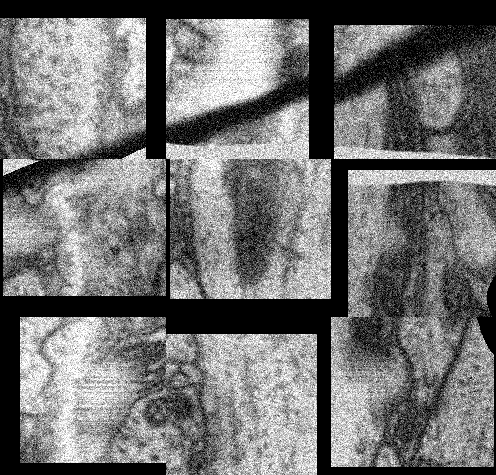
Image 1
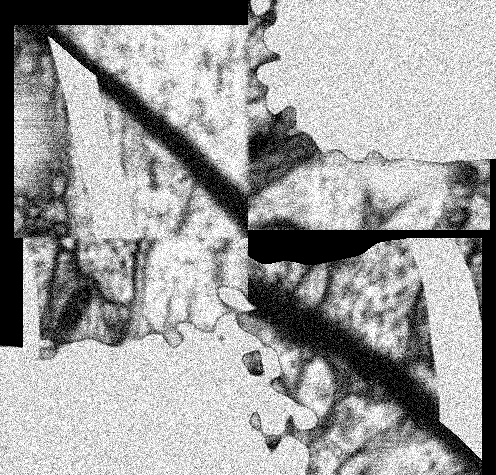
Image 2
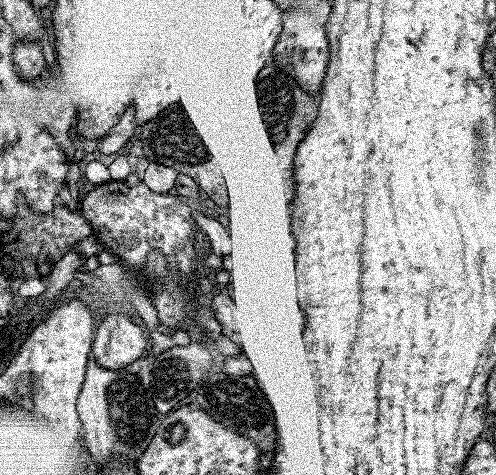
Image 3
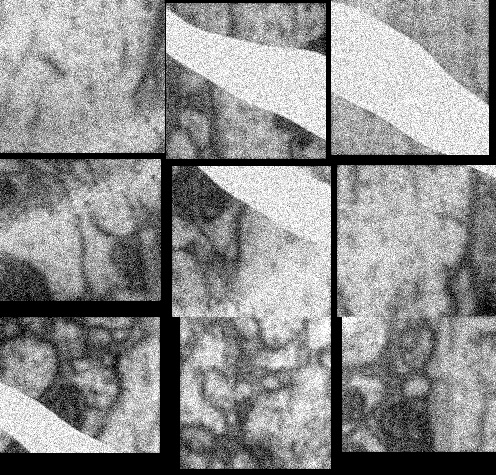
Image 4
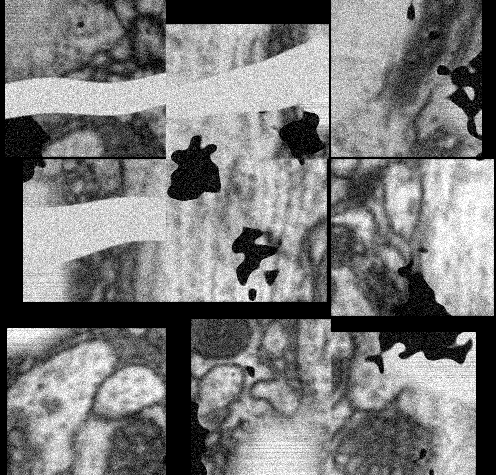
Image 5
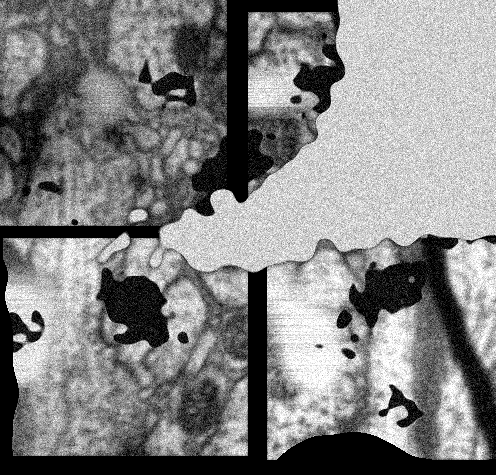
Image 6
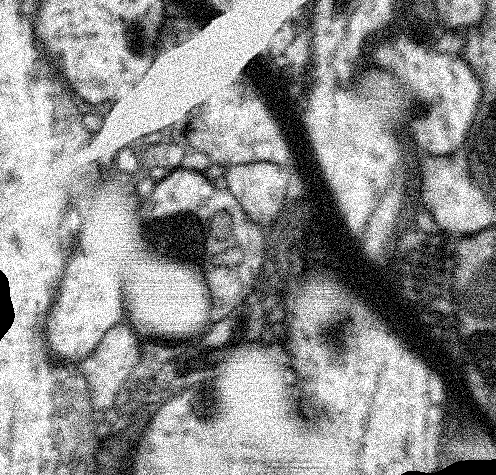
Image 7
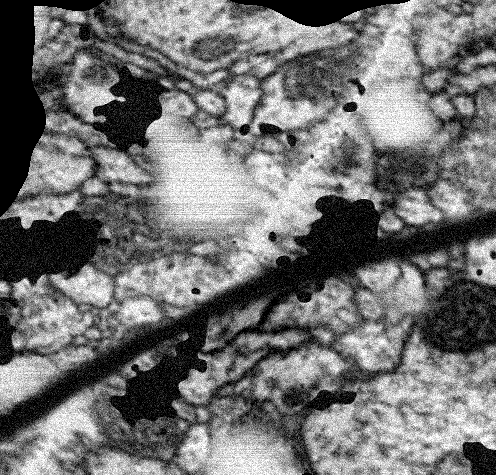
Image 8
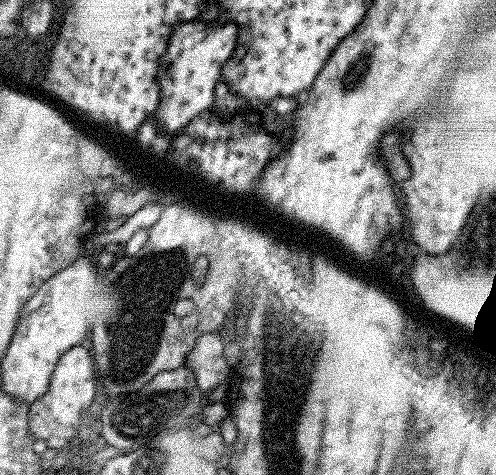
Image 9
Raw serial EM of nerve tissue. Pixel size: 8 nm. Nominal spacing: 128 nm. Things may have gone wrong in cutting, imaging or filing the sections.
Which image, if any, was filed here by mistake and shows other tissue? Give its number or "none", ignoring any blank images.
8

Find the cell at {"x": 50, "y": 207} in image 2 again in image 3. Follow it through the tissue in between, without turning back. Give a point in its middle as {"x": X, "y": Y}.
{"x": 239, "y": 364}

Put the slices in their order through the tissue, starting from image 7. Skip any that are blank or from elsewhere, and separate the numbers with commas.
7, 9, 6, 1, 5, 3, 4, 2

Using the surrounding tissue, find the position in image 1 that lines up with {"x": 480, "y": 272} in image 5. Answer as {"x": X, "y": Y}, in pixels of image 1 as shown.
{"x": 255, "y": 354}

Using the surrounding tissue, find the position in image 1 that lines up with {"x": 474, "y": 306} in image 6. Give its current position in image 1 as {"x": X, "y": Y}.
{"x": 338, "y": 327}

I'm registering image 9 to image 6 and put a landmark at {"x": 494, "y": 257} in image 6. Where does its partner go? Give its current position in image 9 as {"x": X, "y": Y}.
{"x": 387, "y": 329}

